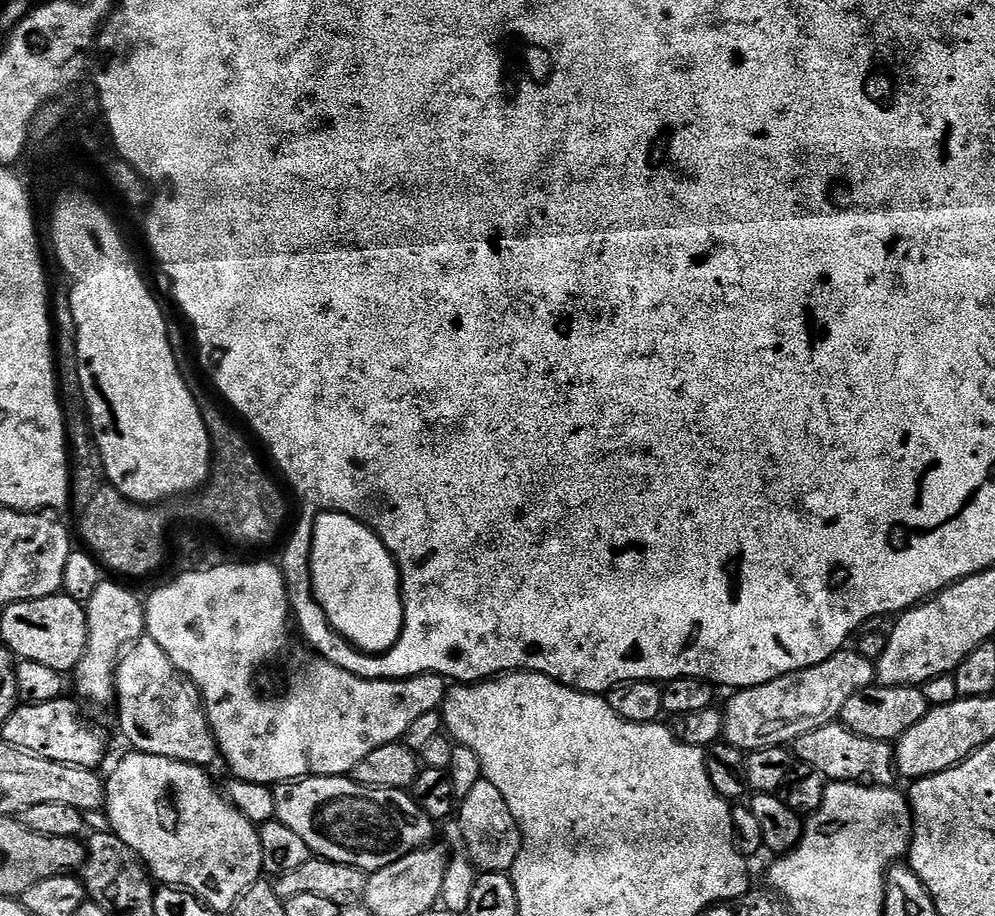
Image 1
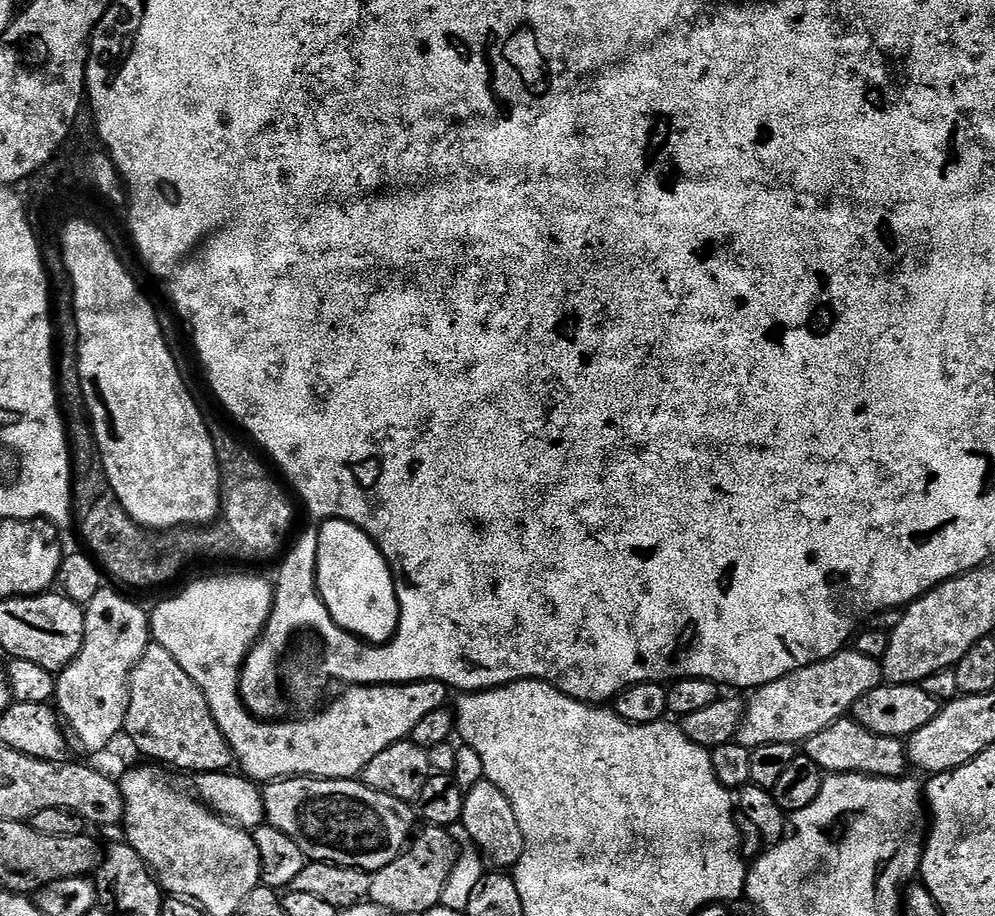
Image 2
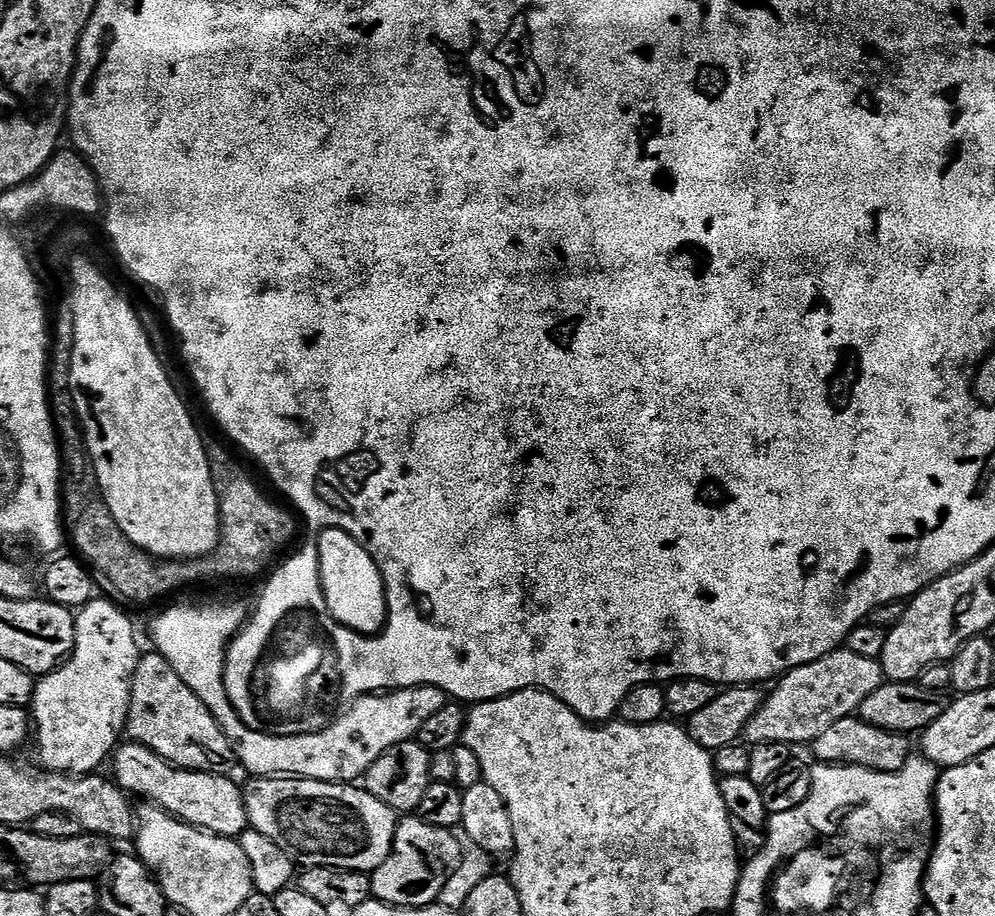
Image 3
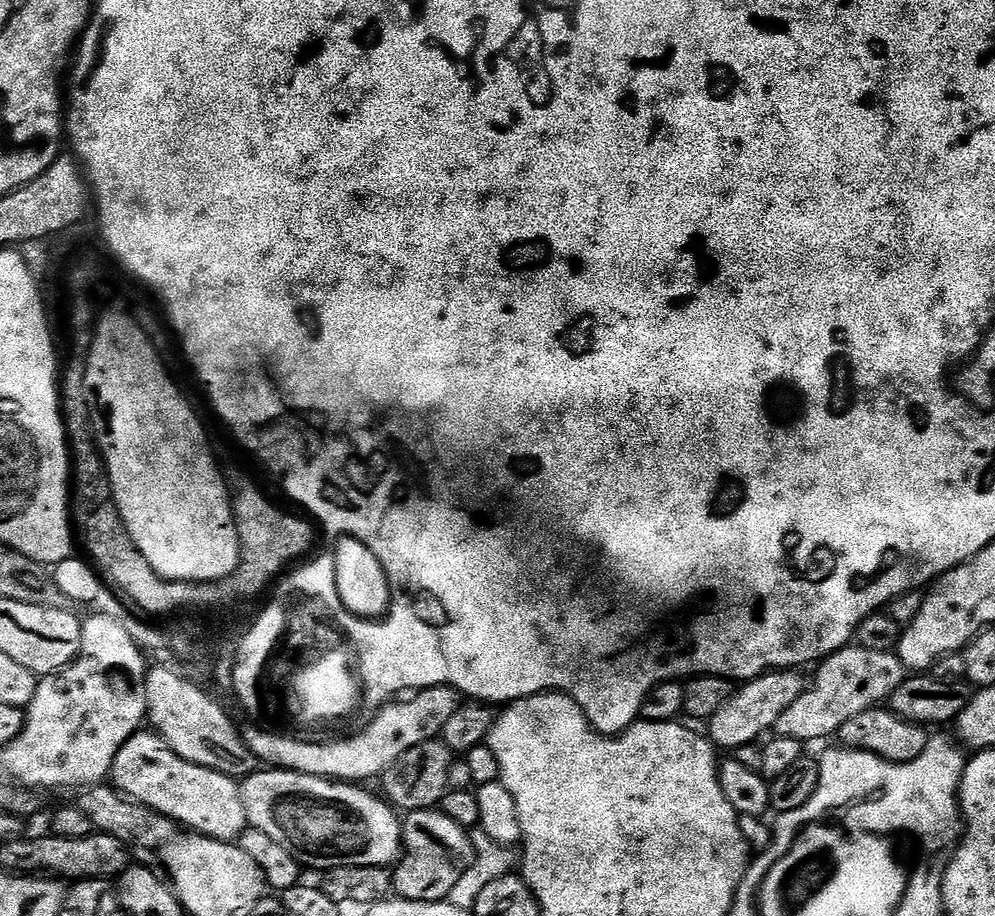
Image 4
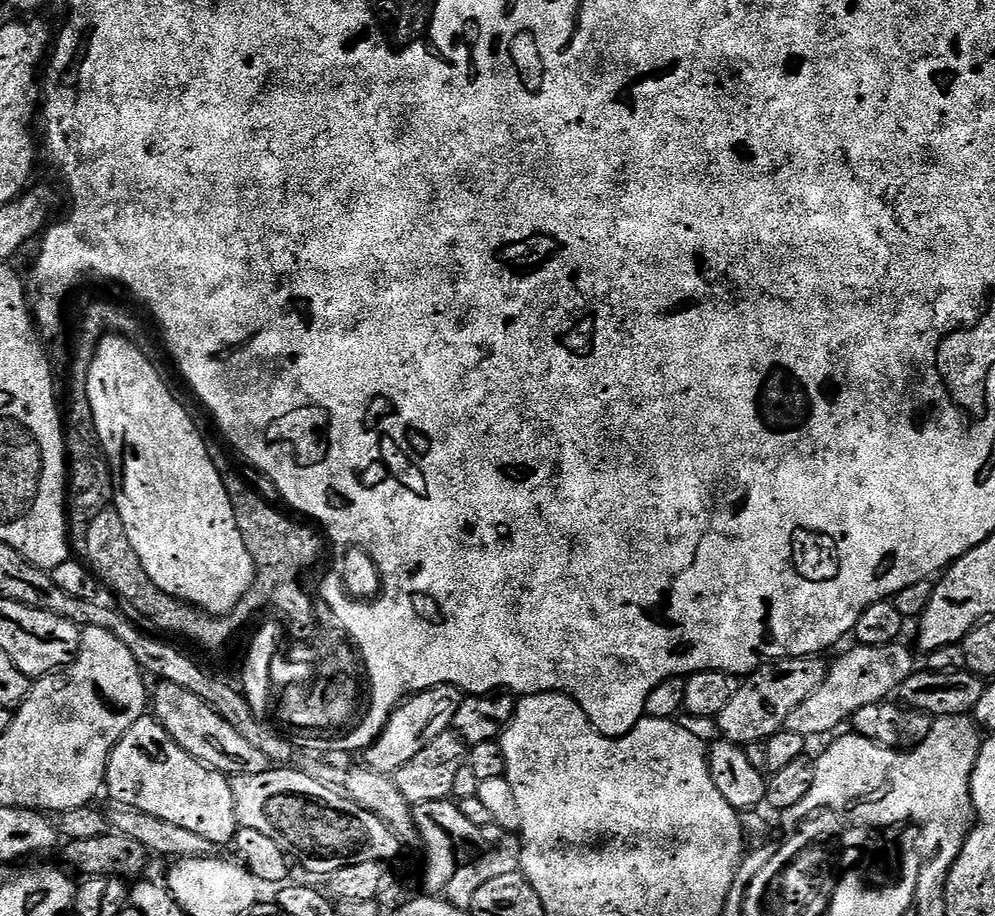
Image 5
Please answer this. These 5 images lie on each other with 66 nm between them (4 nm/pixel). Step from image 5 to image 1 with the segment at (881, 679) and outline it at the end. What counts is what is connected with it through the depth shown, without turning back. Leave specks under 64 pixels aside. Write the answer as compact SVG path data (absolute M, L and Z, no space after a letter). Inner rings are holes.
M841 650L826 662L774 678L762 686L733 691L728 705L723 705L723 743L747 754L763 748L779 748L791 745L802 734L818 730L818 726L833 723L839 717L842 706L854 698L863 688L873 687L874 664L855 650Z

